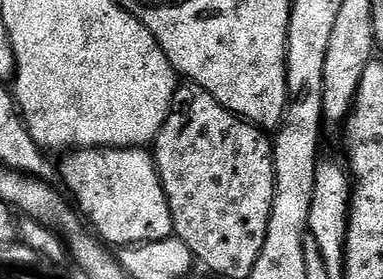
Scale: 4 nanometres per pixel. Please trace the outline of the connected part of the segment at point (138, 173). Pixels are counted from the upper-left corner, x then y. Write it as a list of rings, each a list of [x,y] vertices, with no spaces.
[[[136,147],[73,149],[62,159],[65,160],[61,167],[59,163],[59,175],[65,178],[73,194],[72,202],[106,244],[118,243],[118,248],[124,249],[138,243],[154,243],[173,235],[169,206],[153,156],[148,150]]]

